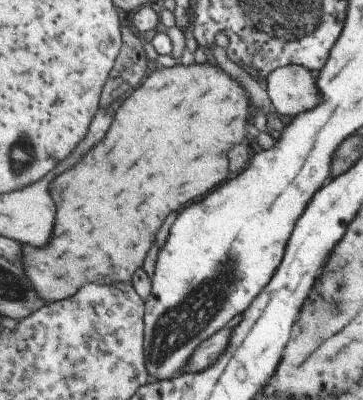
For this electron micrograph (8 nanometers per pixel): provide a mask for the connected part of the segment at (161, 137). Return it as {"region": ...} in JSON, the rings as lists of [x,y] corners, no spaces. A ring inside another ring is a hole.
{"region":[[[210,56],[206,64],[196,64],[195,62],[189,66],[179,64],[173,66],[173,68],[161,68],[161,70],[149,72],[143,84],[133,90],[129,98],[123,100],[123,104],[117,108],[115,120],[113,120],[111,128],[107,130],[105,138],[101,142],[97,142],[81,158],[81,162],[75,168],[71,168],[65,174],[57,176],[49,184],[49,194],[57,202],[57,216],[55,216],[55,228],[53,228],[51,244],[47,244],[45,248],[31,248],[27,244],[21,246],[21,252],[23,252],[21,254],[21,264],[23,264],[23,270],[25,270],[36,296],[45,303],[55,303],[70,298],[85,285],[85,272],[87,272],[87,282],[93,282],[97,285],[111,285],[118,281],[130,283],[133,270],[137,270],[143,264],[143,260],[145,260],[145,256],[151,248],[151,242],[155,240],[155,234],[157,234],[159,226],[163,224],[163,220],[167,218],[167,214],[181,208],[181,204],[185,206],[187,202],[203,196],[205,192],[209,192],[211,188],[215,188],[219,182],[223,182],[227,178],[227,172],[229,172],[227,170],[229,168],[227,152],[233,144],[243,142],[243,138],[247,134],[247,118],[249,118],[249,110],[252,110],[250,100],[251,98],[247,97],[245,90],[235,80],[231,79]]]}

